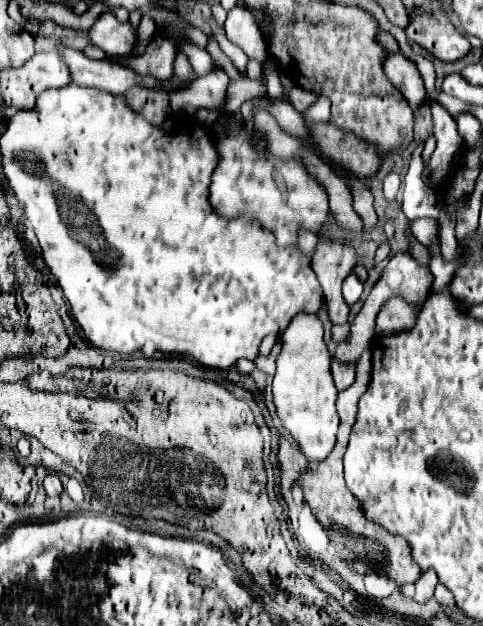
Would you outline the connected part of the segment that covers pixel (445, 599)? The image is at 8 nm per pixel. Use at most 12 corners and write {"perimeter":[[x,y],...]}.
{"perimeter":[[442,583],[436,585],[436,601],[444,607],[452,607],[450,591]]}

